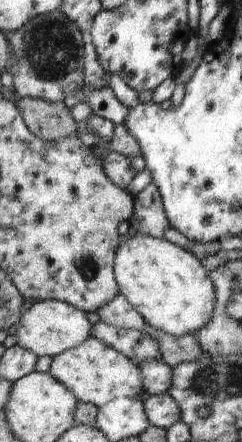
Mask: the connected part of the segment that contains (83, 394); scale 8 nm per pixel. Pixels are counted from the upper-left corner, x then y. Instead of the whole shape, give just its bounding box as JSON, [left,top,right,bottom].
[48,335,143,408]

